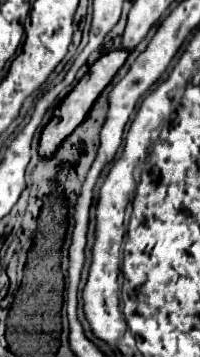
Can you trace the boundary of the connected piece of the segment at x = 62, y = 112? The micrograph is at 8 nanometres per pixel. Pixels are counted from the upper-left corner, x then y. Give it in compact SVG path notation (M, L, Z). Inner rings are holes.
M119 47L119 49L111 51L111 53L105 53L101 59L97 59L97 61L91 65L91 69L85 73L85 77L83 77L83 79L73 87L73 91L59 103L59 107L57 107L51 123L43 129L43 133L41 133L41 145L39 145L39 153L41 153L41 155L45 155L45 157L53 155L53 151L57 149L57 145L59 145L69 133L73 133L73 129L83 121L83 117L85 117L85 115L89 113L89 109L93 107L93 103L95 103L95 99L101 95L101 91L111 83L111 79L113 79L115 73L119 71L119 67L127 61L129 53L131 53L129 49Z

